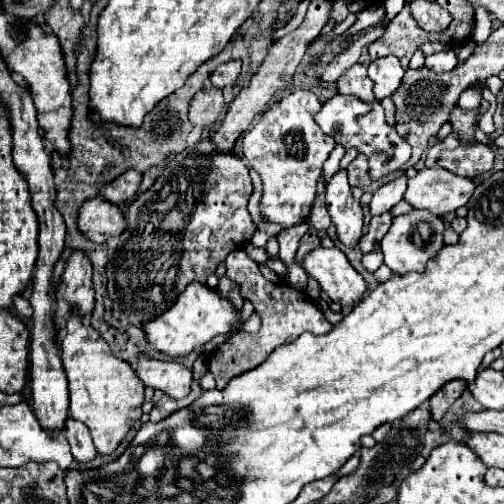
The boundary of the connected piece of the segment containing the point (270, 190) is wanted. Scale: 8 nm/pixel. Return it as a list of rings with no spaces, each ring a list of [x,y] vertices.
[[[293,91],[281,101],[269,105],[259,121],[243,135],[243,155],[247,163],[261,175],[263,195],[259,201],[261,217],[269,223],[293,227],[305,223],[315,199],[317,181],[323,163],[335,149],[335,141],[319,131],[313,115],[321,103],[311,91]]]

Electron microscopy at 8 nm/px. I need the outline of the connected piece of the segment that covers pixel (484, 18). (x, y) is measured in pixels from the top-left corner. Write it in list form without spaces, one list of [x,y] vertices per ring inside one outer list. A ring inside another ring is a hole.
[[[477,9],[475,11],[475,29],[473,29],[473,35],[471,39],[475,43],[485,43],[487,37],[491,33],[491,19],[489,19],[489,13],[483,11],[483,9]]]

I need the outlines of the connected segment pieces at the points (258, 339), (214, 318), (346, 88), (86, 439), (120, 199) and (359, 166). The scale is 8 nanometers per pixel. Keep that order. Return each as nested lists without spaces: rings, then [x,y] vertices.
[[[235,249],[231,255],[227,255],[225,265],[227,265],[227,277],[239,285],[241,297],[249,297],[255,313],[261,317],[261,329],[257,333],[239,331],[227,343],[223,343],[215,353],[209,355],[207,367],[215,375],[217,389],[225,389],[225,385],[233,377],[255,369],[269,357],[269,353],[273,349],[295,341],[301,333],[309,331],[313,335],[323,335],[333,329],[333,325],[325,319],[325,315],[313,305],[313,301],[303,291],[297,291],[285,283],[267,281],[261,275],[259,265],[255,261],[251,261],[243,249]]]
[[[195,281],[187,285],[187,289],[179,295],[179,299],[163,315],[157,315],[155,319],[143,323],[143,331],[145,331],[147,343],[155,351],[167,357],[185,357],[195,347],[197,349],[203,347],[215,335],[227,333],[237,319],[239,319],[239,311],[235,311],[227,299],[219,297],[217,291],[207,289],[207,285],[201,285]]]
[[[355,63],[337,79],[337,91],[341,95],[355,95],[363,101],[373,101],[373,85],[367,77],[367,69],[361,63]]]
[[[67,419],[65,437],[71,445],[71,453],[77,463],[89,463],[91,459],[95,459],[97,451],[91,441],[91,435],[89,435],[87,427],[83,427],[83,423],[79,423],[75,419]]]
[[[135,169],[125,171],[123,175],[119,175],[117,179],[113,179],[111,183],[101,187],[101,195],[115,205],[123,205],[129,197],[133,197],[137,193],[137,187],[141,183],[141,173]]]
[[[357,155],[357,159],[353,159],[347,167],[347,173],[349,173],[349,185],[351,187],[361,187],[363,191],[369,191],[369,193],[375,193],[377,191],[377,181],[373,181],[367,173],[367,161]]]

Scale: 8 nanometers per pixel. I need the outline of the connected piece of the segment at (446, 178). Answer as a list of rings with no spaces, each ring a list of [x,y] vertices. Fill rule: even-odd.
[[[423,167],[415,177],[407,179],[403,199],[415,209],[427,209],[433,215],[453,213],[463,207],[475,191],[471,179],[451,175],[441,167]]]

